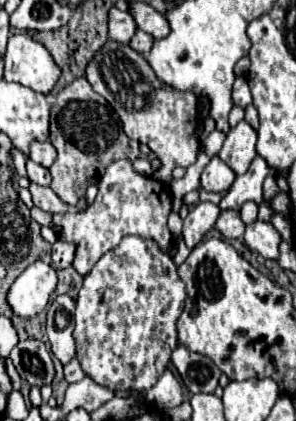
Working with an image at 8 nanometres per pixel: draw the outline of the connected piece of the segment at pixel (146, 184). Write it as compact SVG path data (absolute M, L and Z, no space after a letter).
M114 160L100 178L98 196L90 204L90 208L78 214L74 212L54 214L54 224L62 226L62 238L66 242L76 244L76 258L72 266L80 274L88 274L94 262L98 262L108 250L118 246L118 242L128 234L152 238L164 252L170 252L172 234L166 224L170 206L172 206L172 192L168 184L136 174L132 170L130 160Z

